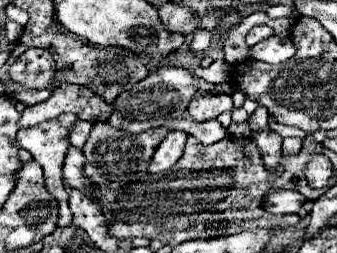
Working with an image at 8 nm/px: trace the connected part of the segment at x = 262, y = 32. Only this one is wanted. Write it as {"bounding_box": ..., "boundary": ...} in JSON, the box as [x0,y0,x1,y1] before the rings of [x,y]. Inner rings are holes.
{"bounding_box":[246,25,274,47],"boundary":[[[258,25],[258,27],[254,27],[248,35],[246,35],[246,45],[250,47],[250,45],[256,45],[256,43],[260,43],[262,39],[268,39],[268,37],[272,37],[274,35],[274,31],[268,27],[268,25]]]}

